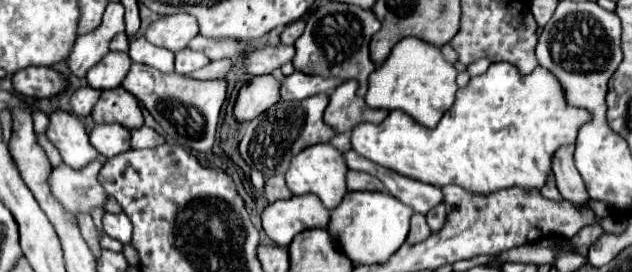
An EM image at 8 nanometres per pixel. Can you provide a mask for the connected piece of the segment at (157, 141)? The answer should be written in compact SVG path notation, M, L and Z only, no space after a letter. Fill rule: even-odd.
M142 125L140 129L132 129L132 149L146 149L146 147L158 147L164 143L164 137L158 135L154 129Z

